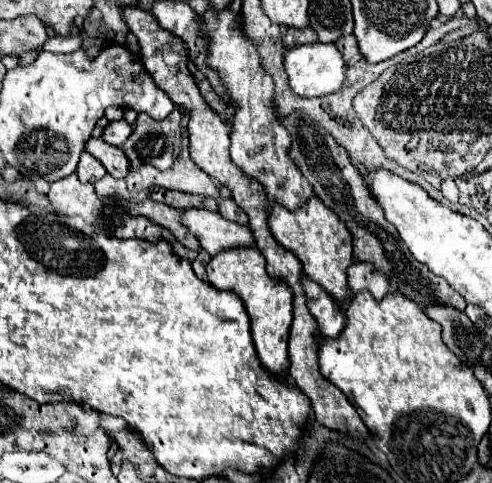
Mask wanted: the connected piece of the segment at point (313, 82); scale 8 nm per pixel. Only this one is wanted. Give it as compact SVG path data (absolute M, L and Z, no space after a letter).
M314 42L314 44L302 44L302 46L288 48L286 54L284 54L284 70L288 74L290 88L298 96L314 98L314 96L332 94L332 92L336 92L336 88L340 88L340 84L344 82L346 62L340 56L338 48L334 48L334 44Z

